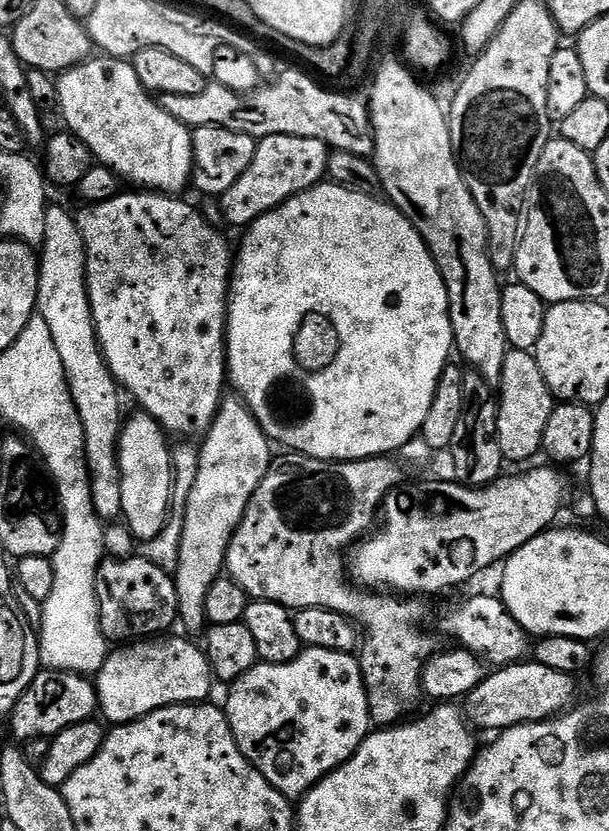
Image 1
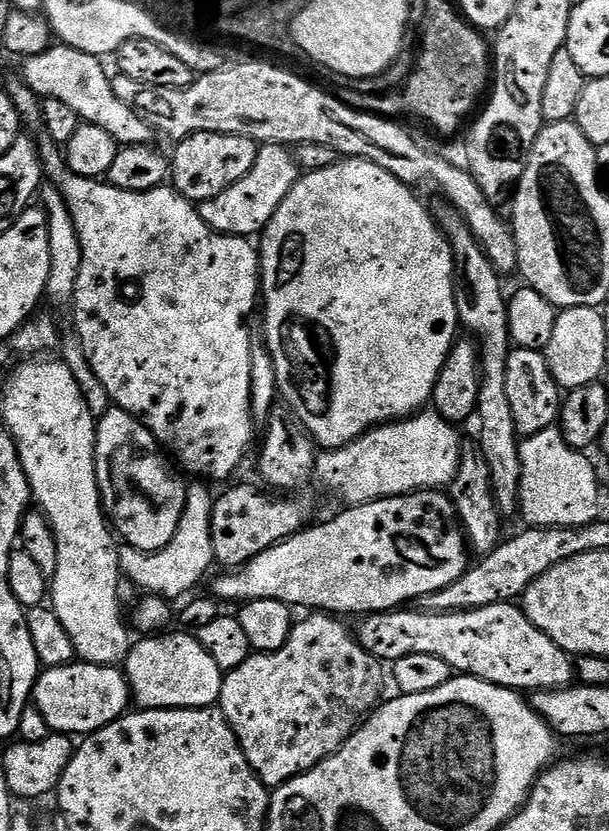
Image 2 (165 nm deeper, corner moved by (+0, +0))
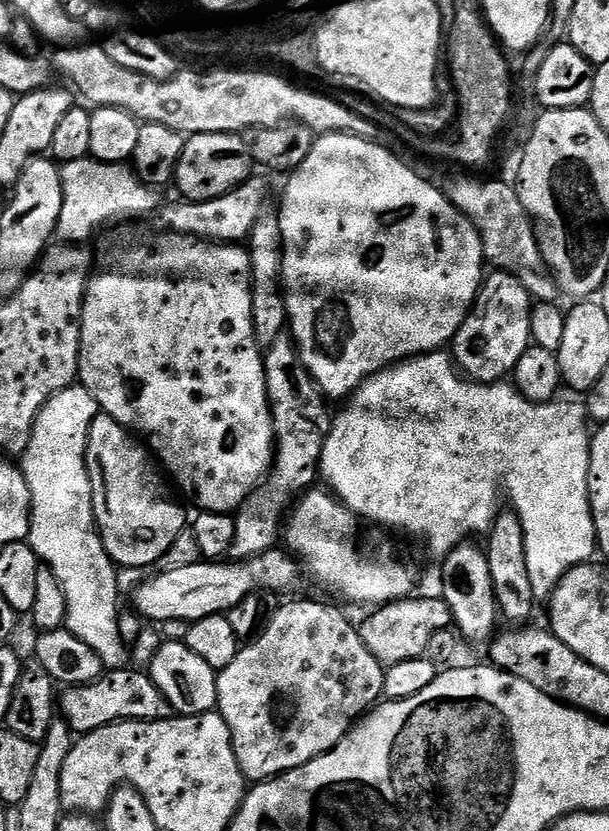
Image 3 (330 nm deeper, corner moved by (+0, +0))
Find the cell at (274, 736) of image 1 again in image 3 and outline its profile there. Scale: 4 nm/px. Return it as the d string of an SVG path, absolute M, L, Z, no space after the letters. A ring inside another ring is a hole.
M296 600L293 604L281 603L277 607L270 626L266 626L266 630L258 639L245 643L241 647L240 653L234 658L234 662L230 662L230 666L219 669L216 678L216 708L226 722L226 726L230 726L234 754L238 758L238 766L242 770L245 781L271 780L273 776L280 776L284 772L301 768L303 764L308 764L314 758L326 754L350 731L353 724L384 696L385 671L385 665L379 664L374 658L374 654L370 654L370 650L366 650L357 625L351 624L338 609L331 608L328 604L315 604L312 600Z

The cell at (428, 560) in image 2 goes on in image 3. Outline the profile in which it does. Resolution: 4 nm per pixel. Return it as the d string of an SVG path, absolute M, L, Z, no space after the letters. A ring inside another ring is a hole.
M273 550L267 552L266 554L262 554L261 556L256 556L253 560L242 560L239 562L197 562L191 564L190 566L178 566L174 570L170 570L169 572L157 571L155 573L156 576L149 575L147 579L145 579L144 583L140 585L139 588L136 589L134 593L134 599L136 599L136 603L134 603L134 608L136 612L143 617L145 621L150 622L150 620L156 620L155 623L157 625L165 624L166 622L174 622L175 620L187 620L189 622L194 620L201 620L202 618L210 618L211 616L219 616L221 614L227 614L231 608L234 606L238 606L238 602L242 602L242 598L246 598L252 592L274 592L277 594L283 594L287 588L292 588L296 584L296 568L298 572L298 564L295 559L287 551L284 550Z

